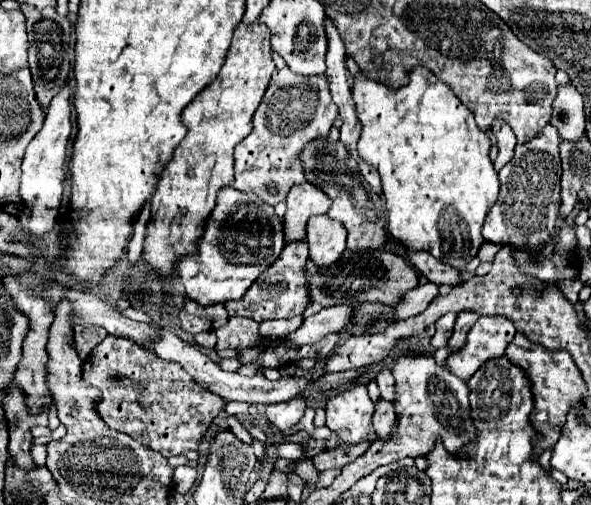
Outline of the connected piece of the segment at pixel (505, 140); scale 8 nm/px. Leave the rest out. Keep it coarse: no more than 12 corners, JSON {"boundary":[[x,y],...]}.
{"boundary":[[495,121],[491,131],[499,155],[493,167],[499,171],[511,161],[517,143],[511,127]]}

